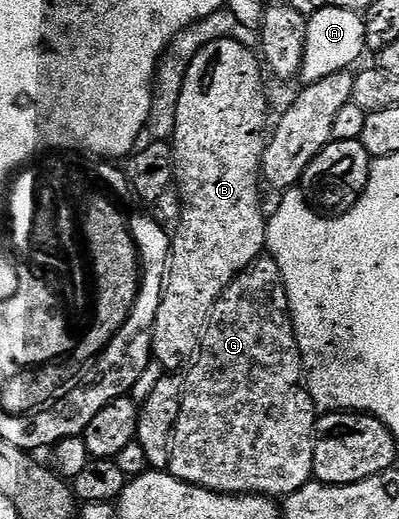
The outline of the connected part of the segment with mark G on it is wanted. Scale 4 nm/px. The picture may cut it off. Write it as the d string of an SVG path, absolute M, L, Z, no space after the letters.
M270 255L258 257L243 273L239 273L225 287L225 291L217 299L207 320L203 334L203 344L199 346L198 354L186 370L186 385L183 402L180 405L180 417L177 419L175 433L171 441L171 463L169 471L177 479L188 481L190 485L200 485L218 493L262 493L272 499L286 498L287 494L295 493L302 485L312 480L315 468L315 426L317 424L317 406L311 398L311 390L305 384L305 370L302 366L303 356L295 338L295 328L291 322L291 308L285 291L285 283L281 275L281 267Z

